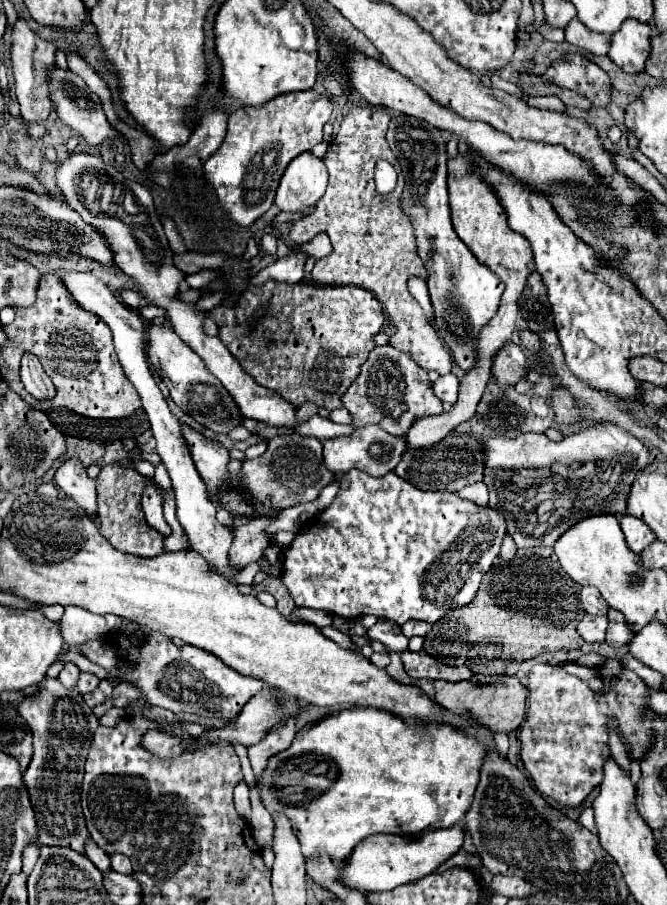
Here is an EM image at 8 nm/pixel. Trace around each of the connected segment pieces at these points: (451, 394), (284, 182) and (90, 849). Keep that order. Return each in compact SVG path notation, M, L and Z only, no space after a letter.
M449 373L449 375L441 375L435 383L433 383L433 393L445 401L445 403L455 403L457 401L457 389L459 389L459 379Z
M301 153L295 157L277 187L275 205L281 211L303 211L309 205L315 205L327 189L327 167L313 153Z
M87 839L87 849L85 849L85 855L93 861L93 865L99 869L99 871L111 871L111 863L109 863L109 855L103 851L103 849L99 849L97 845L95 845L95 841L93 839Z

